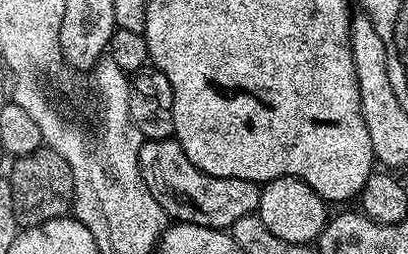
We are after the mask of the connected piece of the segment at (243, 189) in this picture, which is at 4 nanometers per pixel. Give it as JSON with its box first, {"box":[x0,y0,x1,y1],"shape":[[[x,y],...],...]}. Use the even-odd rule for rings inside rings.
{"box":[139,137,260,231],"shape":[[[173,137],[144,142],[139,154],[139,176],[157,205],[161,205],[167,214],[168,220],[176,223],[192,223],[221,231],[241,221],[241,217],[256,214],[259,209],[260,184],[244,179],[213,177],[197,169],[197,165],[185,157],[185,149],[181,149]]]}

